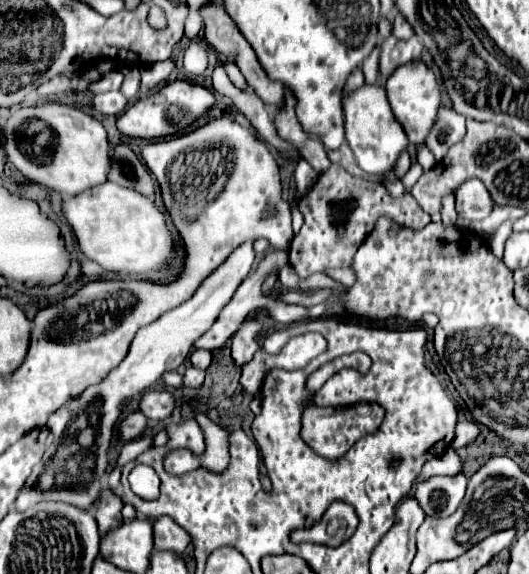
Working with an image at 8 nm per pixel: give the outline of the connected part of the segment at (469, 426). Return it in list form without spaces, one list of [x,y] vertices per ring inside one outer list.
[[[459,421],[457,429],[455,429],[455,439],[453,439],[451,447],[457,451],[461,447],[467,447],[477,437],[479,437],[479,425],[475,421]]]

